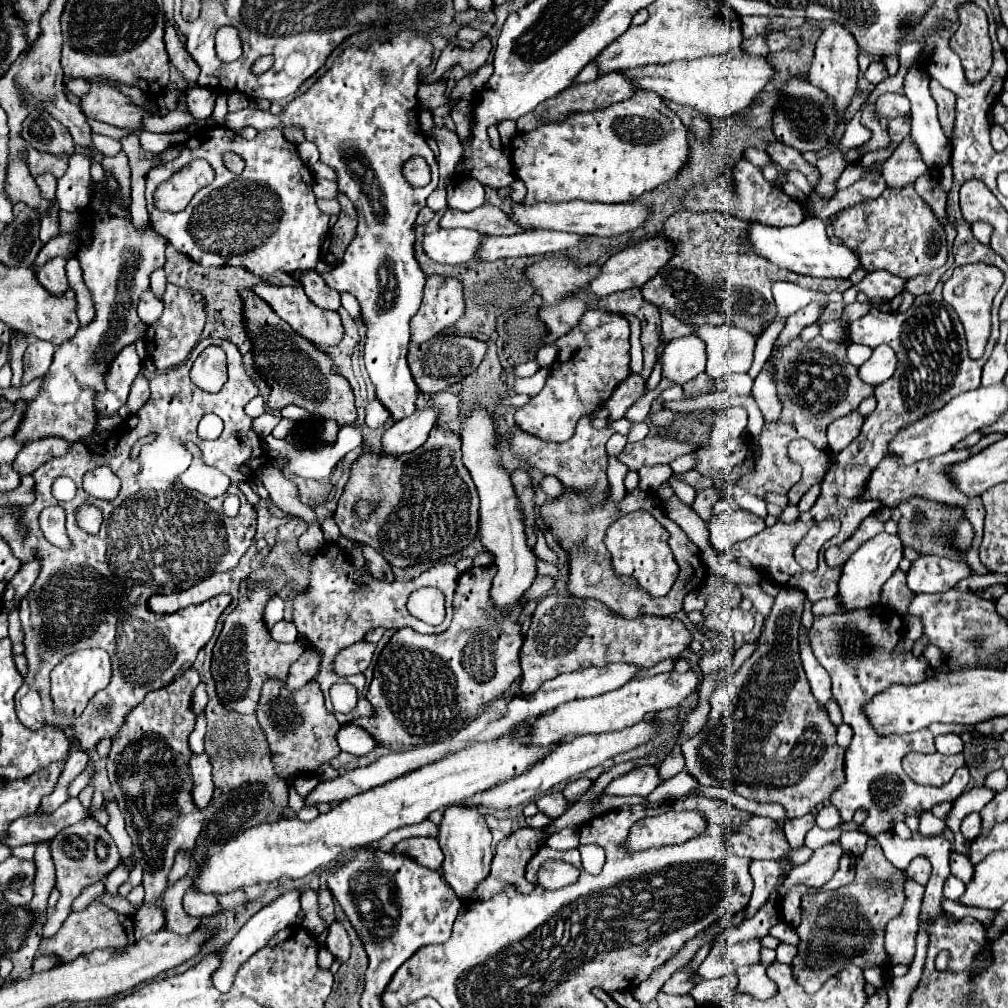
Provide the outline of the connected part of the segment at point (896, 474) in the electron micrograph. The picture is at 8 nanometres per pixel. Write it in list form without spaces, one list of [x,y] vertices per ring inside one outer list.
[[[996,433],[984,435],[984,437],[980,439],[980,443],[976,443],[976,445],[970,447],[970,449],[962,449],[962,451],[952,449],[952,451],[948,451],[948,453],[944,453],[944,455],[938,455],[938,457],[934,457],[934,459],[922,459],[922,461],[918,461],[918,463],[914,463],[914,465],[908,465],[908,467],[894,463],[894,461],[896,461],[894,457],[884,457],[884,459],[874,467],[870,479],[866,481],[866,489],[864,489],[864,493],[862,493],[858,499],[864,499],[864,497],[866,497],[866,499],[878,499],[884,507],[890,507],[890,509],[898,507],[900,503],[904,503],[904,501],[908,501],[908,499],[912,499],[912,497],[922,497],[922,499],[930,499],[930,501],[938,501],[938,503],[958,503],[958,505],[964,505],[966,517],[970,519],[970,523],[972,523],[972,527],[974,527],[974,531],[976,531],[976,537],[974,537],[974,543],[972,543],[974,549],[968,551],[966,563],[968,563],[968,567],[970,567],[970,575],[986,575],[986,573],[990,573],[990,571],[988,571],[986,567],[982,567],[982,563],[980,563],[980,559],[978,559],[978,547],[980,547],[982,525],[984,525],[984,505],[982,505],[982,499],[980,499],[980,497],[970,499],[970,497],[960,495],[960,493],[950,485],[950,479],[948,479],[948,475],[946,475],[946,467],[952,465],[952,463],[958,463],[958,461],[968,459],[970,455],[978,453],[980,449],[984,449],[988,443],[996,443],[996,441],[998,441],[998,435],[996,435]]]

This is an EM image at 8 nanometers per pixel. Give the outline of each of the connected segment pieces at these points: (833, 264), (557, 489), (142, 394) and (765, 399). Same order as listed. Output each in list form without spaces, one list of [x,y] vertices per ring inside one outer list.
[[[817,217],[804,219],[796,227],[782,227],[782,229],[766,227],[760,223],[750,223],[748,237],[752,239],[752,247],[758,255],[762,255],[768,261],[772,261],[774,265],[790,269],[794,273],[802,273],[802,275],[810,275],[810,277],[848,279],[860,267],[858,253],[844,245],[830,243],[828,235],[826,235],[826,224]]]
[[[544,477],[544,481],[540,483],[540,487],[553,498],[562,495],[564,492],[562,483],[556,477]]]
[[[140,371],[140,375],[136,375],[134,383],[132,383],[132,391],[130,391],[130,397],[126,401],[126,405],[118,411],[122,419],[134,415],[134,411],[138,411],[150,397],[150,387],[148,387],[148,379],[144,377],[144,373]]]
[[[768,363],[764,365],[762,373],[756,377],[752,393],[754,393],[754,399],[756,399],[764,419],[776,421],[782,407],[780,407],[780,401],[778,401],[778,395],[776,395],[776,383],[772,381],[772,369],[770,369]]]

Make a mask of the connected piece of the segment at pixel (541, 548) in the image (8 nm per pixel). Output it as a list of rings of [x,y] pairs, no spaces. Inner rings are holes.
[[[536,526],[536,536],[537,543],[534,548],[535,555],[542,561],[555,565],[557,562],[556,553],[547,546],[544,534],[539,526]]]

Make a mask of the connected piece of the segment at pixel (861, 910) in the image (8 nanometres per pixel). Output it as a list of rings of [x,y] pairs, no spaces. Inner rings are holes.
[[[868,839],[866,851],[856,857],[856,877],[852,883],[834,891],[818,891],[818,893],[812,891],[802,895],[802,923],[798,927],[800,945],[798,945],[798,955],[792,961],[792,973],[796,981],[804,987],[806,993],[814,993],[822,987],[826,979],[834,977],[838,971],[842,971],[848,965],[858,965],[862,969],[884,967],[886,963],[884,929],[886,929],[886,923],[902,911],[902,905],[904,905],[904,871],[896,869],[882,855],[882,849],[874,839]],[[870,879],[890,879],[890,883],[894,883],[894,891],[882,893],[882,887],[866,887]]]

